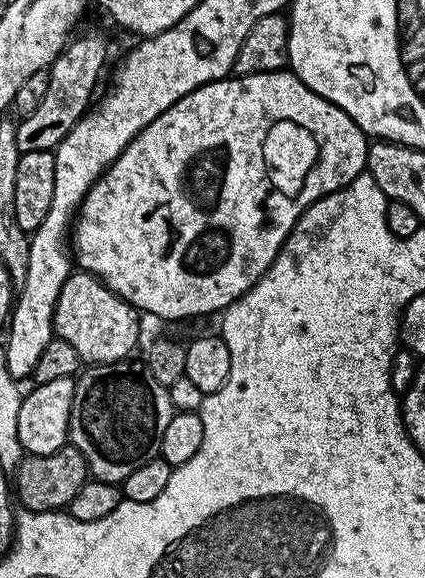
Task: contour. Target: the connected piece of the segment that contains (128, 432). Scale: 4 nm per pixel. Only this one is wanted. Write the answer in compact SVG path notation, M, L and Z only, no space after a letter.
M134 359L87 367L77 377L74 386L69 443L80 450L80 454L84 454L89 475L109 484L121 485L122 480L132 474L132 470L144 466L144 462L159 459L164 429L168 427L168 422L172 422L175 413L169 388L152 378L141 359Z

